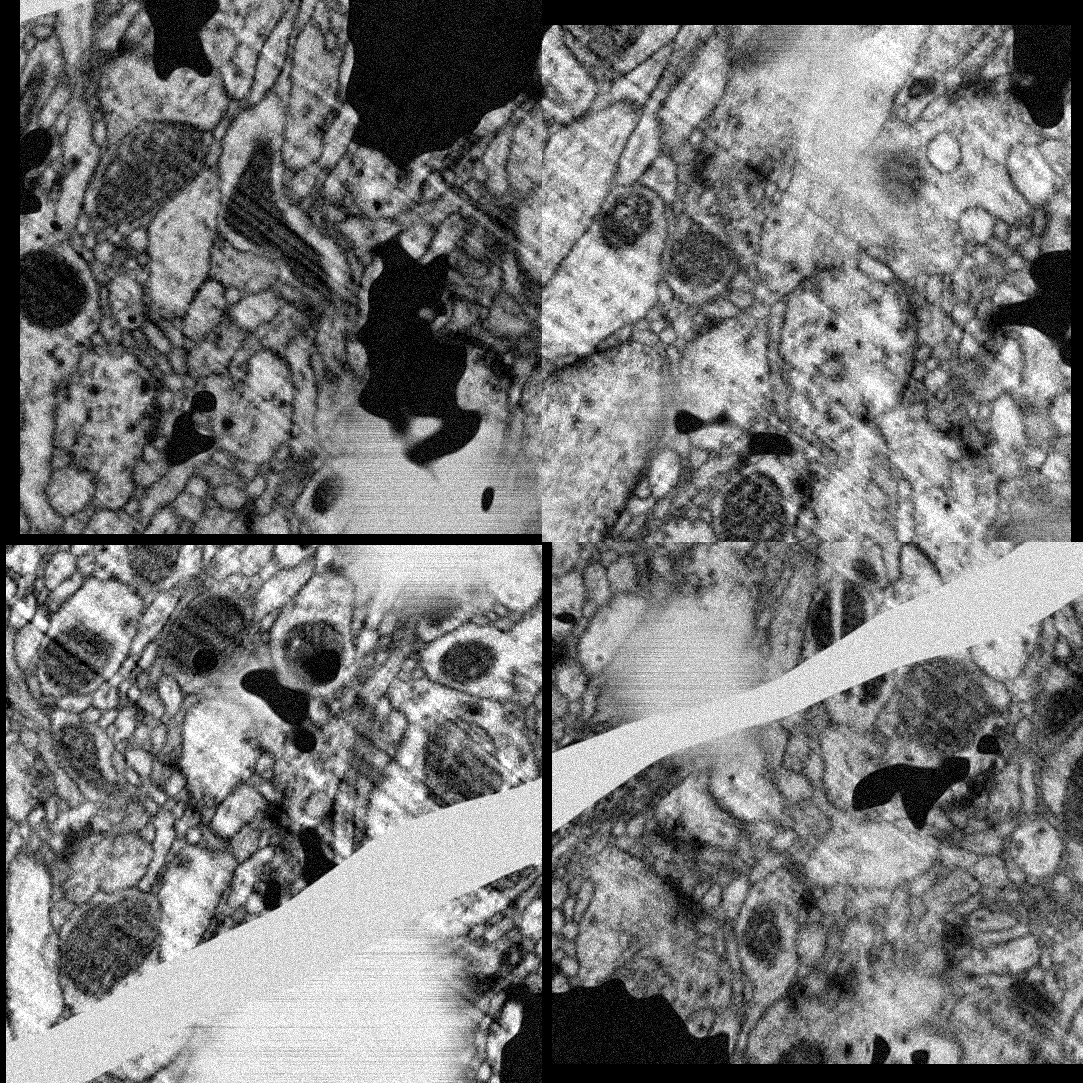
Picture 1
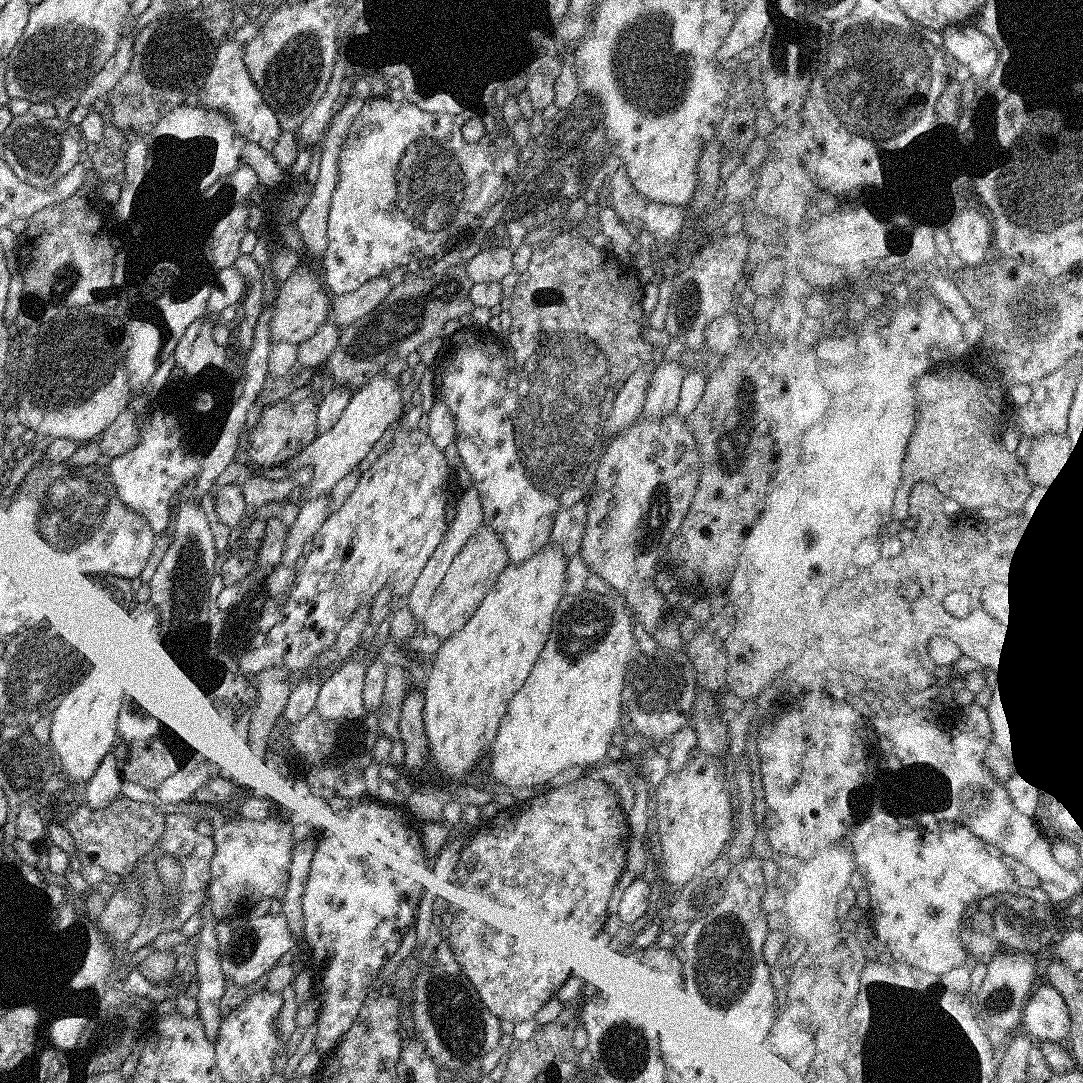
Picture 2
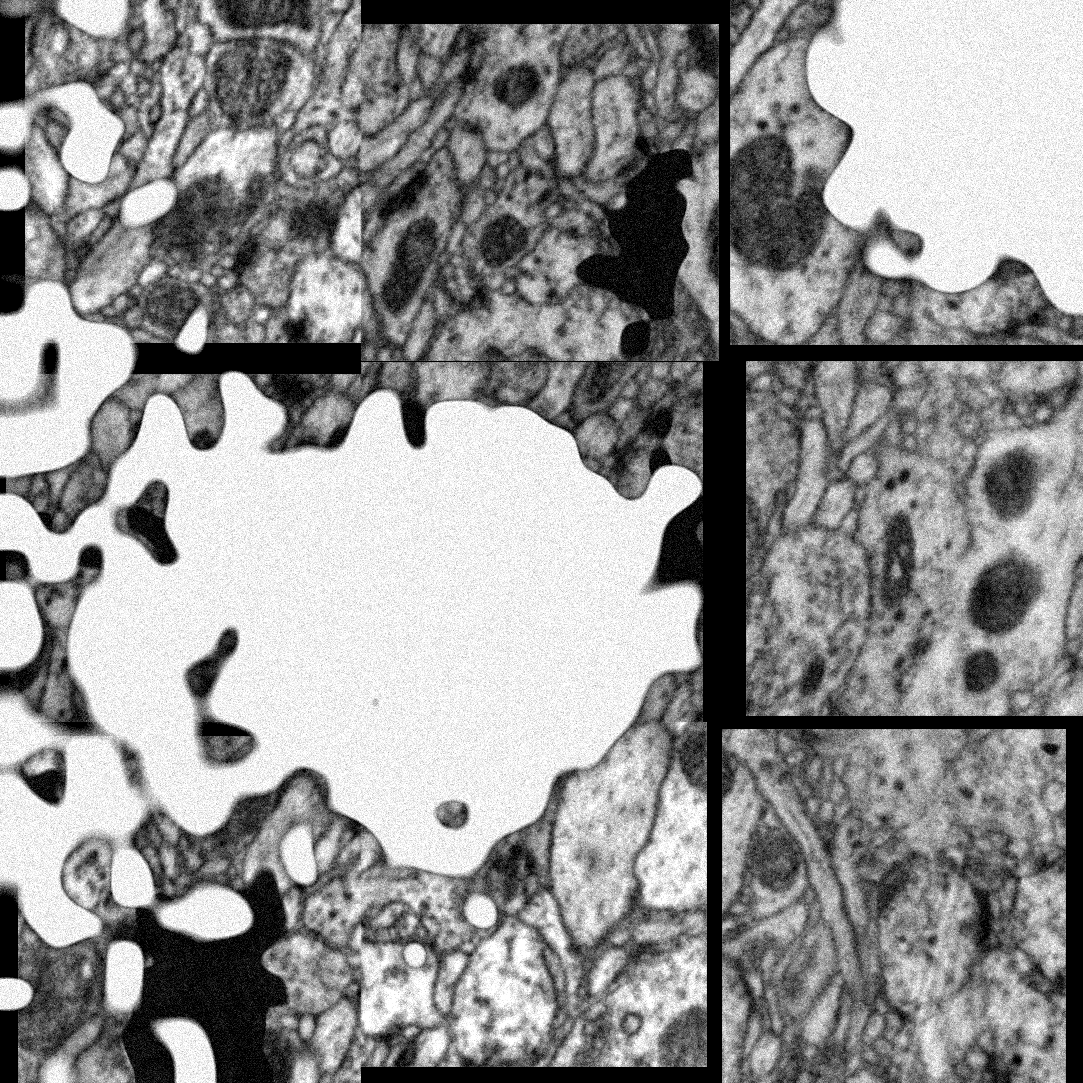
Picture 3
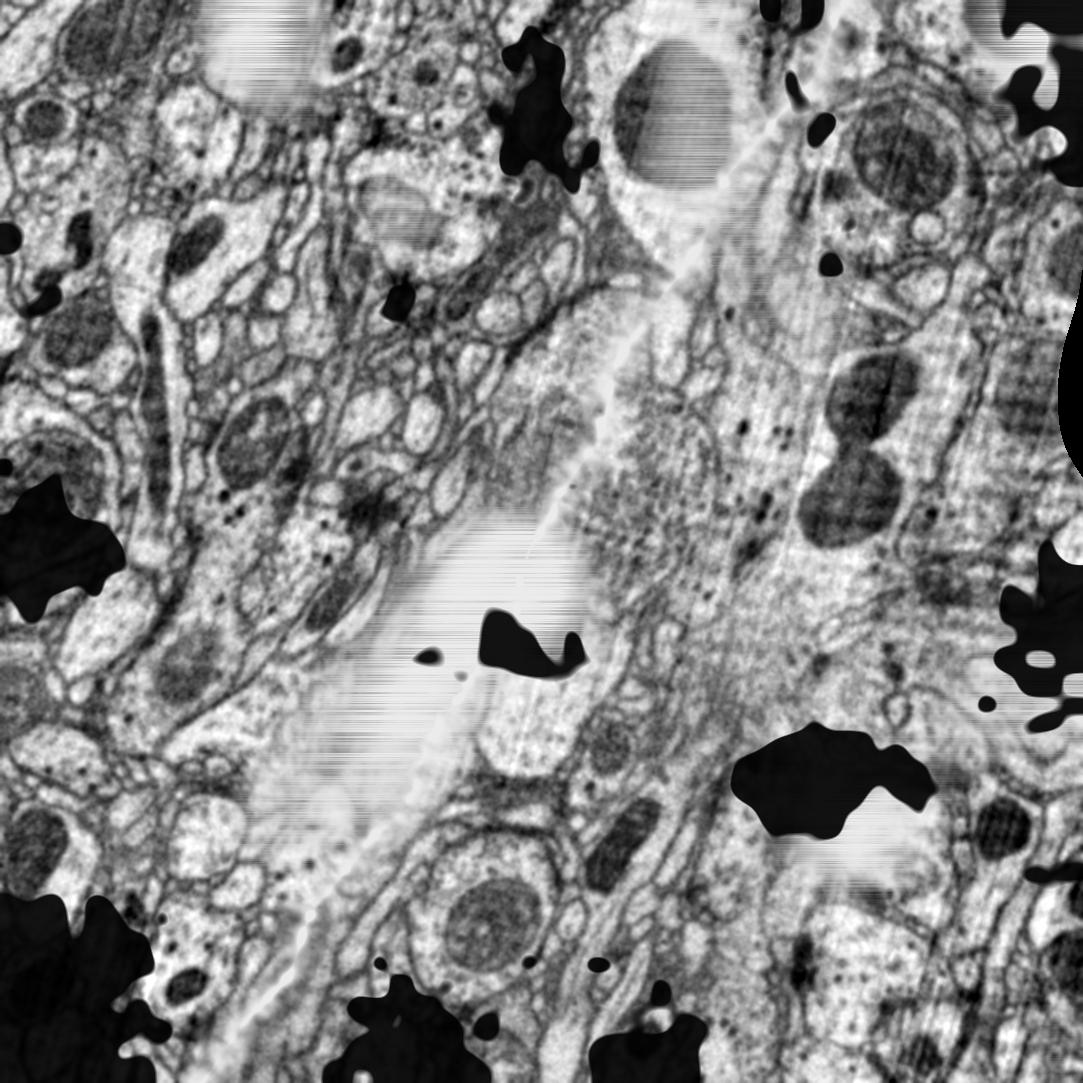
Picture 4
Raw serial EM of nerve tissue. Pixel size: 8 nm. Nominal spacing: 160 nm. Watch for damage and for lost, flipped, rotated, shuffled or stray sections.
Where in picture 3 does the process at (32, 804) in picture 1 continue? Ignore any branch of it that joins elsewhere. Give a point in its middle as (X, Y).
(140, 390)

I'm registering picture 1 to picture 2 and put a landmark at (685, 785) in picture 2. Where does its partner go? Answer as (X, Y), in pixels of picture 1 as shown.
(715, 360)

